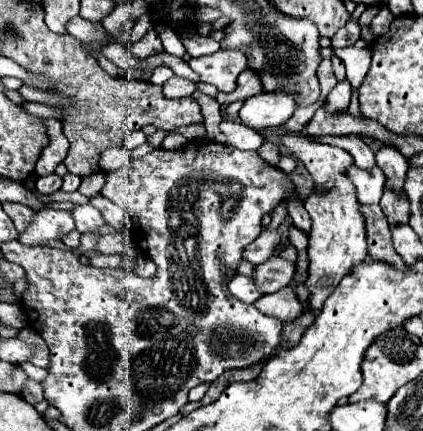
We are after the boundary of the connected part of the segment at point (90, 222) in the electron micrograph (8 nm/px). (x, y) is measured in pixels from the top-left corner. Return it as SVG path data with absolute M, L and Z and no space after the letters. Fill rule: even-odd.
M91 203L77 205L73 209L73 219L77 223L79 233L91 233L91 231L97 231L101 225L105 225L101 211L95 209Z

